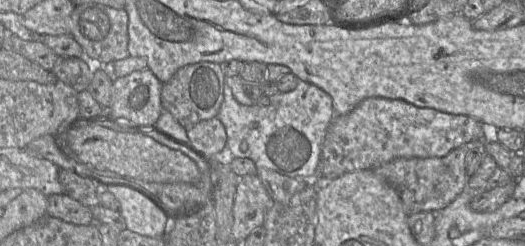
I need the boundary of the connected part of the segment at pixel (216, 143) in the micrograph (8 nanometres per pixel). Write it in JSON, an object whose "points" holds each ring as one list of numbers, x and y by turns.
{"points":[[217,116,203,120,187,130,188,141,201,152,221,157,226,146,225,127]]}

